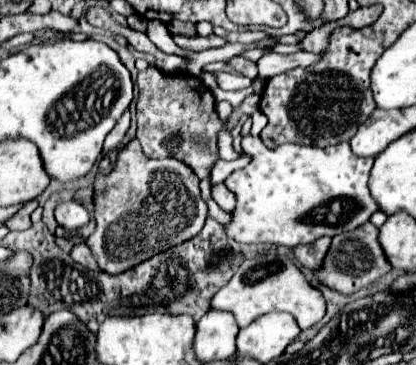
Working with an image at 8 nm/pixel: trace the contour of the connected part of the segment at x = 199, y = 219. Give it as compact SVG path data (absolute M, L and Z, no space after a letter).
M132 139L128 145L124 145L118 151L118 159L114 163L114 169L108 175L98 173L94 181L94 219L96 229L86 239L86 245L92 249L92 255L96 257L96 263L106 273L124 273L126 269L132 269L134 265L140 265L142 261L180 245L182 241L190 241L190 237L196 237L202 231L202 225L208 217L208 207L200 197L200 179L196 173L186 167L178 159L150 159L142 153L138 139Z

